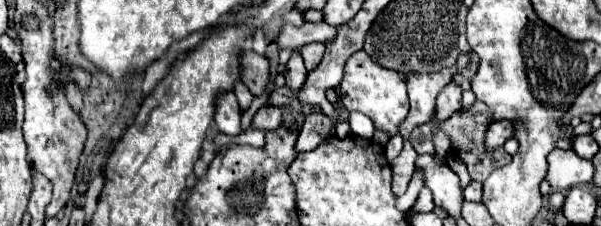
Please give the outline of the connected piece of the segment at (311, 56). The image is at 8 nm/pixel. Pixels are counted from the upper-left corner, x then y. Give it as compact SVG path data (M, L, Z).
M313 42L313 44L303 46L299 52L301 52L303 60L305 60L305 68L312 71L317 68L323 58L323 44Z

